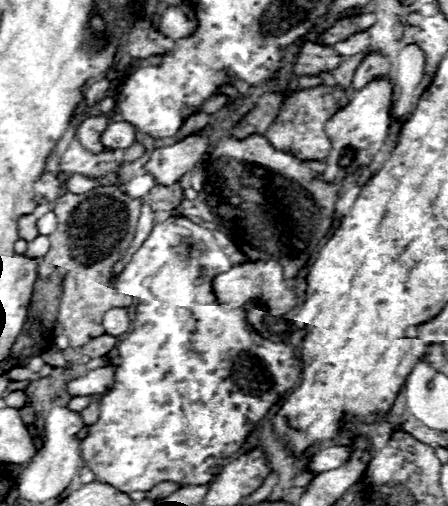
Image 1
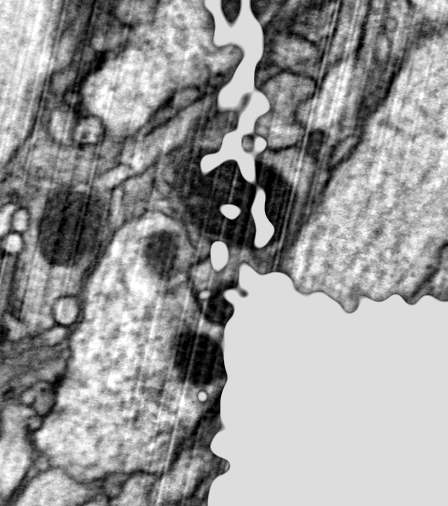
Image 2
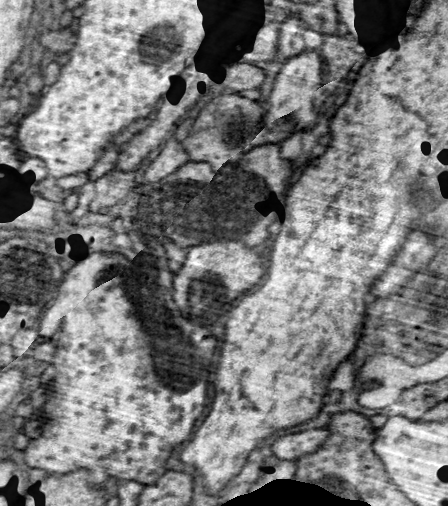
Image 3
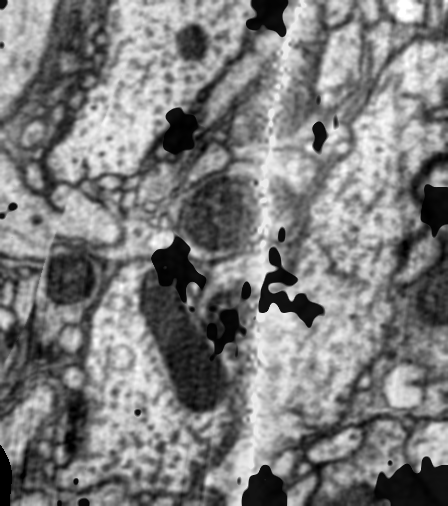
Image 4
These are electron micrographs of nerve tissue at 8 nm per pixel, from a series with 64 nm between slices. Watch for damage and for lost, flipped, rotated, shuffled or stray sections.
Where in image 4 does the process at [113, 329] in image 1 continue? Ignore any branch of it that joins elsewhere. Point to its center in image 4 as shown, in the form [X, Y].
[72, 339]

